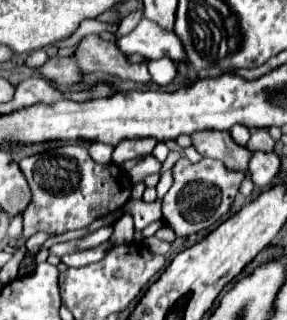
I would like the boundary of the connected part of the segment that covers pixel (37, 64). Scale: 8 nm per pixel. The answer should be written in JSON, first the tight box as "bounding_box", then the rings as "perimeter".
{"bounding_box":[26,49,48,69],"perimeter":[[[40,49],[40,51],[36,51],[36,53],[30,53],[30,55],[28,55],[26,65],[28,65],[30,69],[40,69],[46,61],[48,61],[48,55],[46,55],[46,51],[44,51],[44,49]]]}

